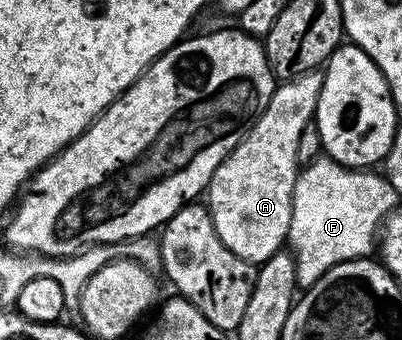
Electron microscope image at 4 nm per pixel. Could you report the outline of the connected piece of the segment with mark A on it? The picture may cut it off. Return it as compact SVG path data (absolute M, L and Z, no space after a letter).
M321 70L309 71L295 79L287 79L279 82L274 88L268 105L263 109L258 120L250 126L250 131L228 153L228 157L216 169L216 173L210 178L208 188L208 206L212 225L232 249L232 253L239 255L255 265L261 265L271 259L277 251L283 250L289 233L289 222L292 221L293 189L299 175L300 163L298 163L298 146L302 143L302 134L306 126L311 126L314 119L314 110L318 108L320 101L320 89L324 85L324 74Z

